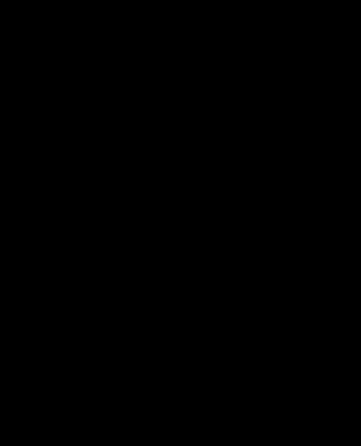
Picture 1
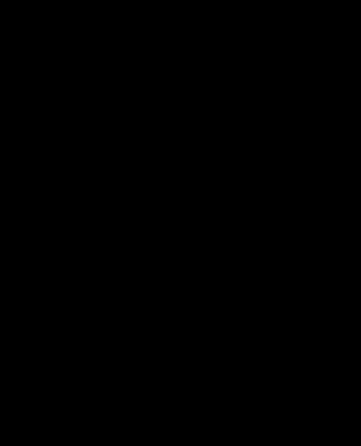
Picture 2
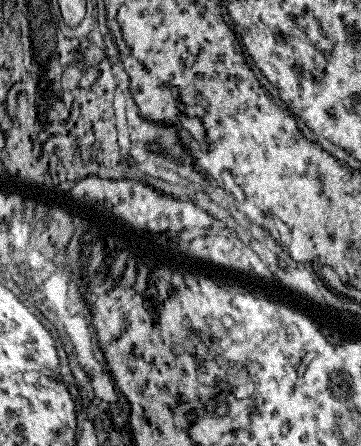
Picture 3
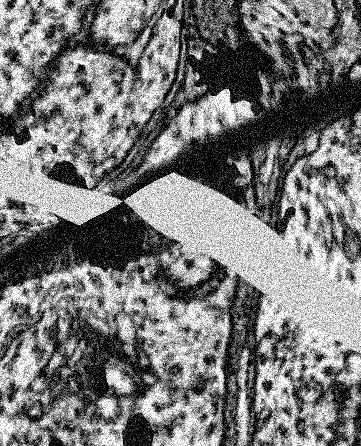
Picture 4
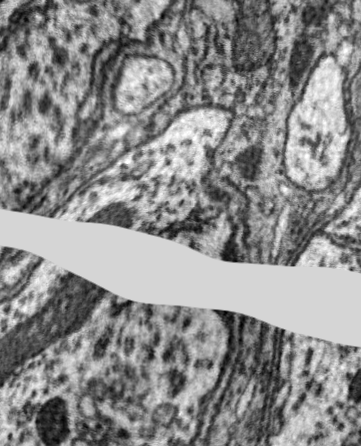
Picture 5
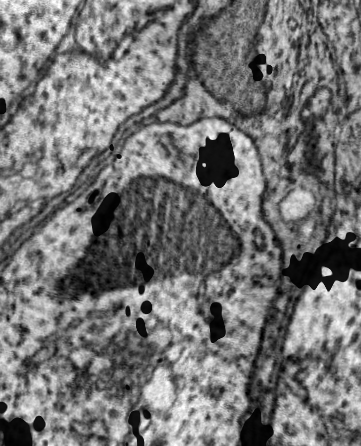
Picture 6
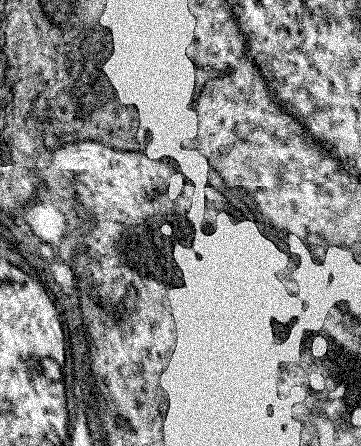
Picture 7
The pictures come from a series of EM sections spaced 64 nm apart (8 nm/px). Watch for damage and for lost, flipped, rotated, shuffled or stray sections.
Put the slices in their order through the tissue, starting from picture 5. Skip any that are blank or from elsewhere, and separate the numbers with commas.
5, 3, 7, 4, 6

